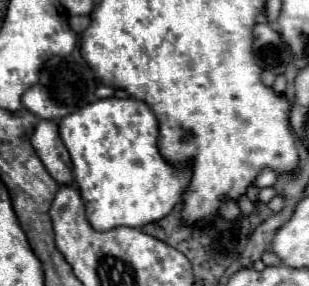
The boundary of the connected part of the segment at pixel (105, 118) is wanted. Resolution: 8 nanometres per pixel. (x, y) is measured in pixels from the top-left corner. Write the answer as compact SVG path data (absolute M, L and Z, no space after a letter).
M99 99L83 107L79 113L65 117L59 123L59 131L73 159L73 173L85 201L87 221L95 231L109 231L121 225L143 227L147 223L155 223L167 217L173 211L173 207L181 201L181 195L185 193L191 181L189 165L173 165L159 153L157 119L153 111L139 99Z

